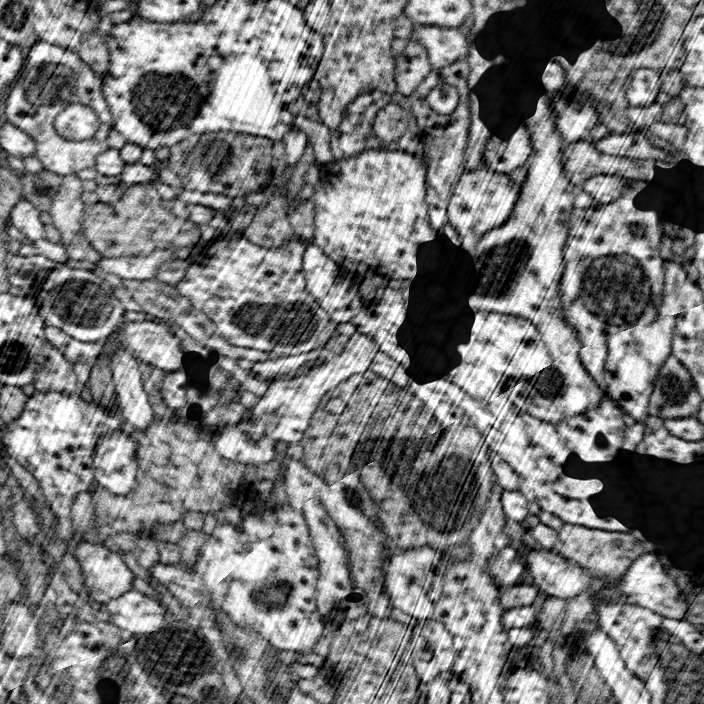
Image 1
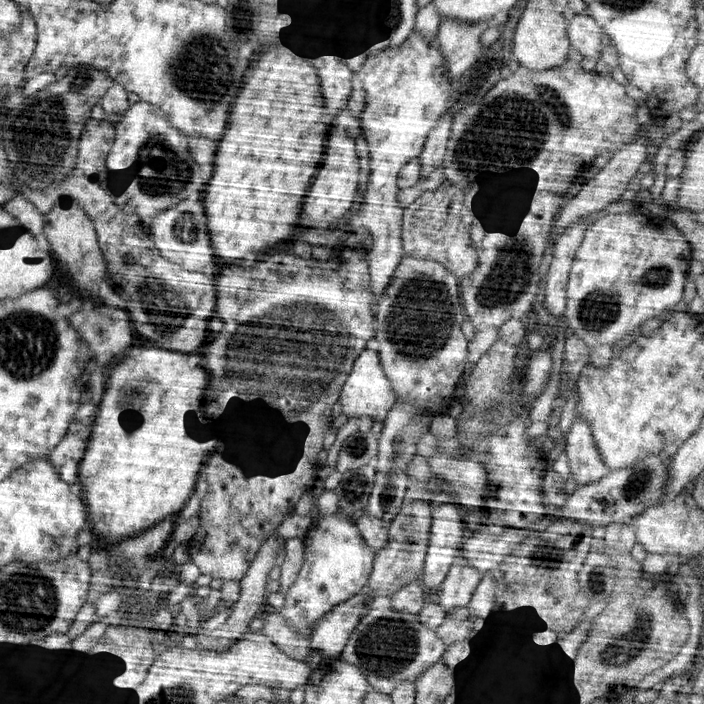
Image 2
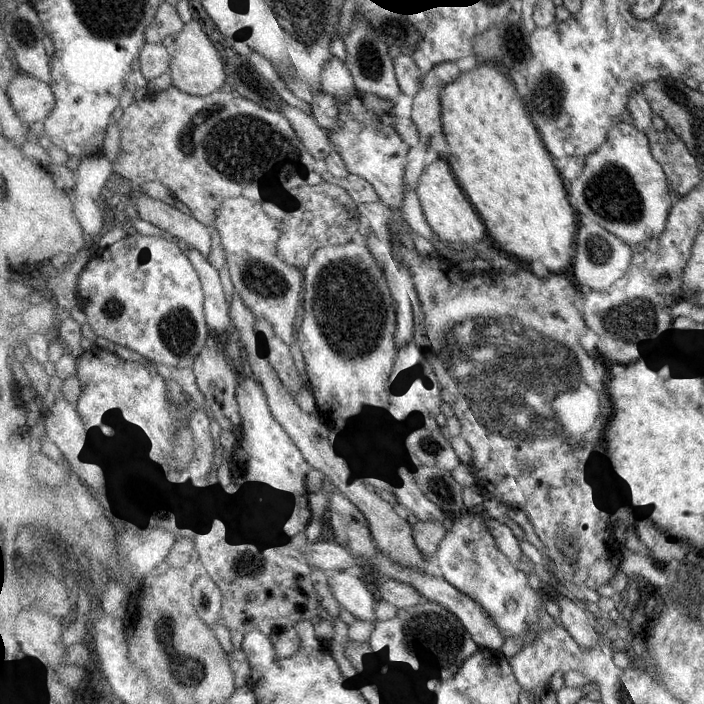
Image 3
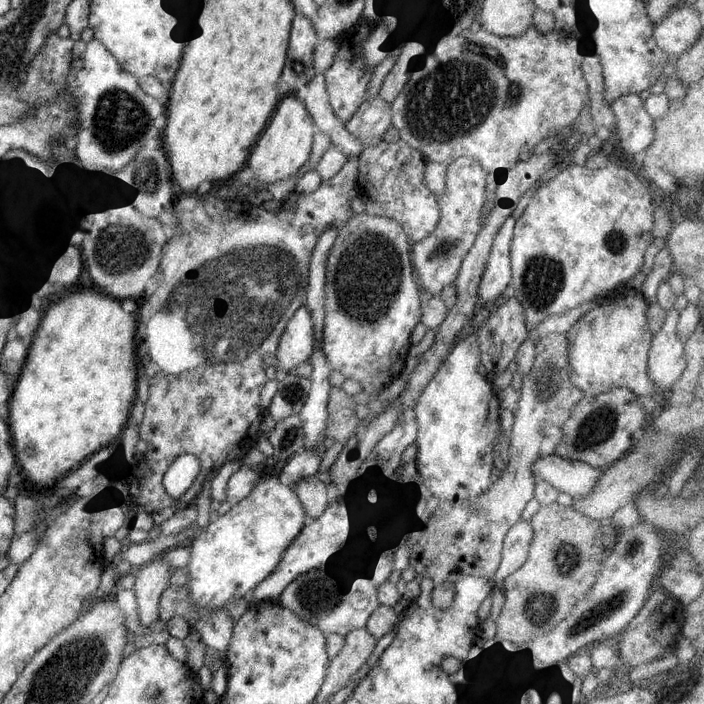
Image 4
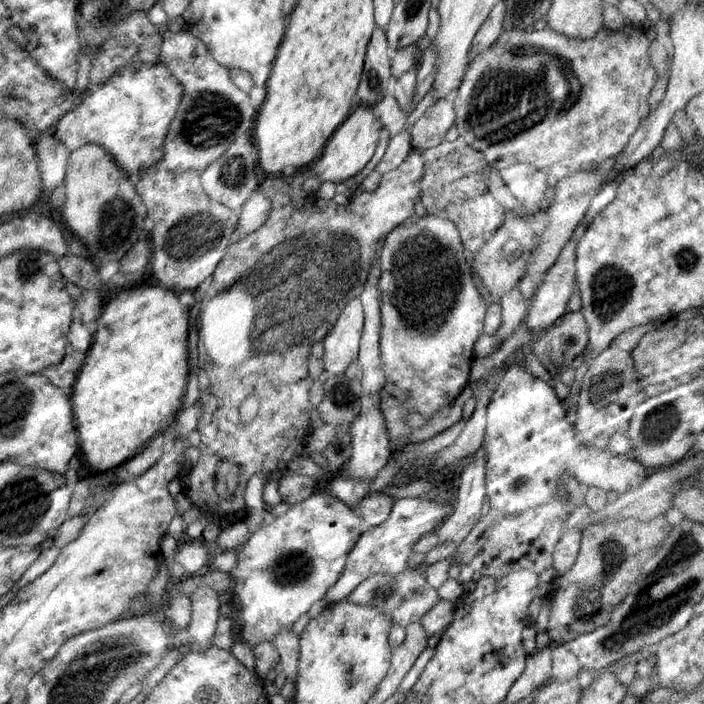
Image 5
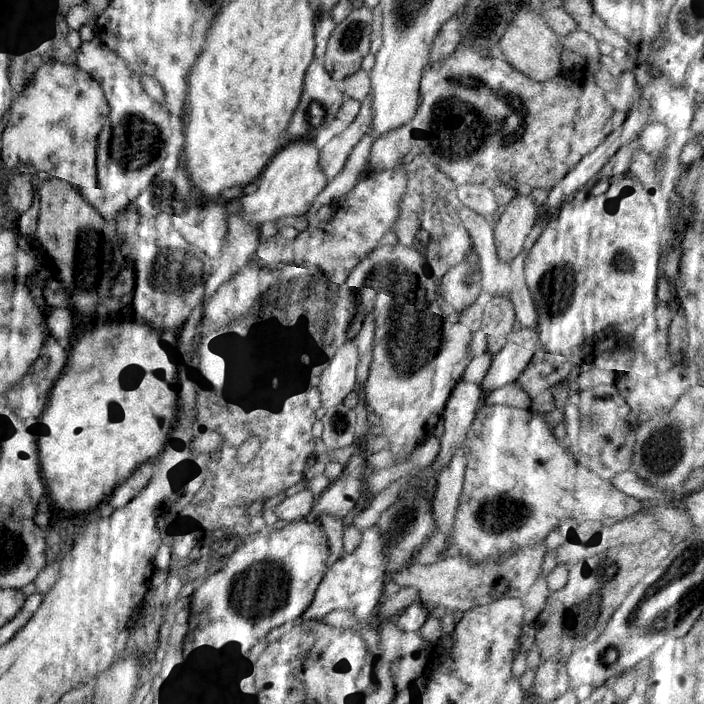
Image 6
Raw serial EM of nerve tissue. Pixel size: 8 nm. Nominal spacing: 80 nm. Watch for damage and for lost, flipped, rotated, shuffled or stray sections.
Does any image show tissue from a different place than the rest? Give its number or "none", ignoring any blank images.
1

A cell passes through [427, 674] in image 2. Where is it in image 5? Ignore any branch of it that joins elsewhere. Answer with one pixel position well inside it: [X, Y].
[403, 658]

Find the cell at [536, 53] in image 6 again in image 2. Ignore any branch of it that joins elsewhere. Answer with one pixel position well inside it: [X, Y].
[541, 43]

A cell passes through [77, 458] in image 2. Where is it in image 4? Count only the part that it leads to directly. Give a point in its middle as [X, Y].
[15, 356]

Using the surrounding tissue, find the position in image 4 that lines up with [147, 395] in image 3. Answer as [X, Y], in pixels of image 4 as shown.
[579, 338]

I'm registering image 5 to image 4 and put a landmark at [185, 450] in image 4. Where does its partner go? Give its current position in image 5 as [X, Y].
[231, 451]

